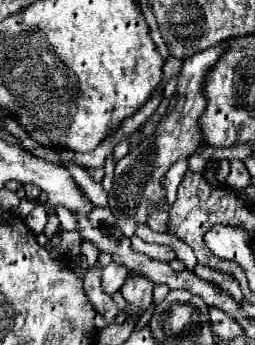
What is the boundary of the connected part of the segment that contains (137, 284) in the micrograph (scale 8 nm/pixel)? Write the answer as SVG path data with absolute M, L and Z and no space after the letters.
M143 275L139 279L131 279L121 287L121 295L123 299L131 305L131 313L129 319L137 319L141 313L145 313L149 309L149 305L153 303L153 283L149 279L145 279Z

